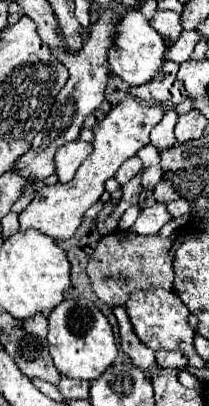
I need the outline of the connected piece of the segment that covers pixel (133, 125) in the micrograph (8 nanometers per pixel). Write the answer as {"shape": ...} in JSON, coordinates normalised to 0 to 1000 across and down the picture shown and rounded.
{"shape":[[[641,241],[584,246],[565,261],[545,261],[498,296],[459,300],[450,320],[450,345],[440,345],[440,379],[392,399],[392,409],[364,424],[364,438],[335,453],[258,453],[258,458],[211,458],[172,468],[172,488],[153,502],[96,527],[96,567],[191,567],[201,576],[258,586],[258,591],[316,591],[344,586],[354,571],[373,567],[402,522],[478,493],[498,473],[498,448],[555,429],[555,419],[632,389],[670,365],[689,365],[718,350],[718,320],[785,291],[794,261],[775,256],[699,256],[699,251],[651,251]]]}

